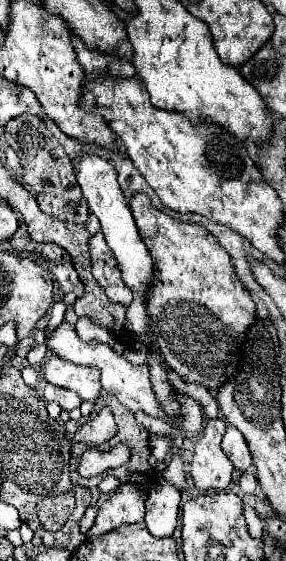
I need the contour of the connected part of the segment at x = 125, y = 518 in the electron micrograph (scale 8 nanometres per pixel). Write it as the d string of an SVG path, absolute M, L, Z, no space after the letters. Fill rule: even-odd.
M121 483L111 493L101 493L97 501L97 517L87 537L99 537L121 525L143 521L145 499L145 491L127 483Z

